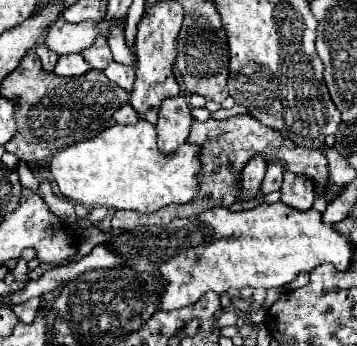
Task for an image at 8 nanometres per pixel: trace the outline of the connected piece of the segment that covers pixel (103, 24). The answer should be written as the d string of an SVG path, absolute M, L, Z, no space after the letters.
M63 18L55 20L45 36L45 46L55 52L57 56L63 54L71 54L71 52L81 52L85 50L85 46L91 46L93 38L97 34L109 34L109 20L101 20L97 22L97 26L93 26L93 22L81 22L81 24L69 24Z

